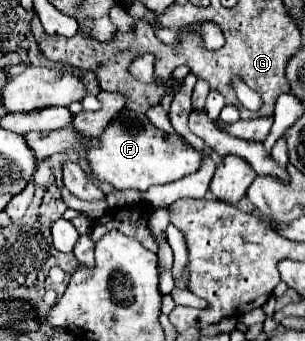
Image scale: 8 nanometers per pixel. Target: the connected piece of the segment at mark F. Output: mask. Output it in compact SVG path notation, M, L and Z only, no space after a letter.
M129 109L121 111L111 121L99 141L99 147L87 151L87 161L99 181L109 183L113 189L147 191L151 185L165 185L199 171L205 159L205 151L183 143L177 135L153 127L145 115L135 115Z

